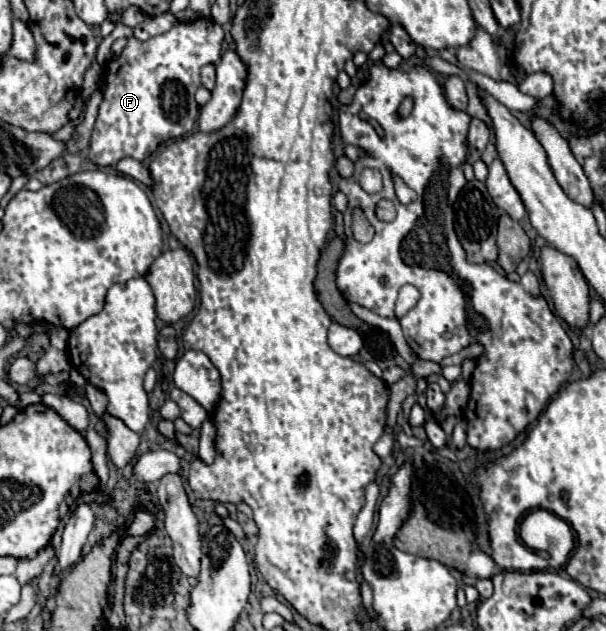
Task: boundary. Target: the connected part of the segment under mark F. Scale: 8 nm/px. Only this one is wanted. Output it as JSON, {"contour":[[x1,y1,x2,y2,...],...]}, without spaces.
{"contour":[[210,19,178,21,170,31,148,41,128,39,120,57,108,63,104,101,90,137,88,161,96,167,116,165,124,157,144,161,162,141,186,135,198,119,194,91,200,87,200,69,220,61,224,29]]}

